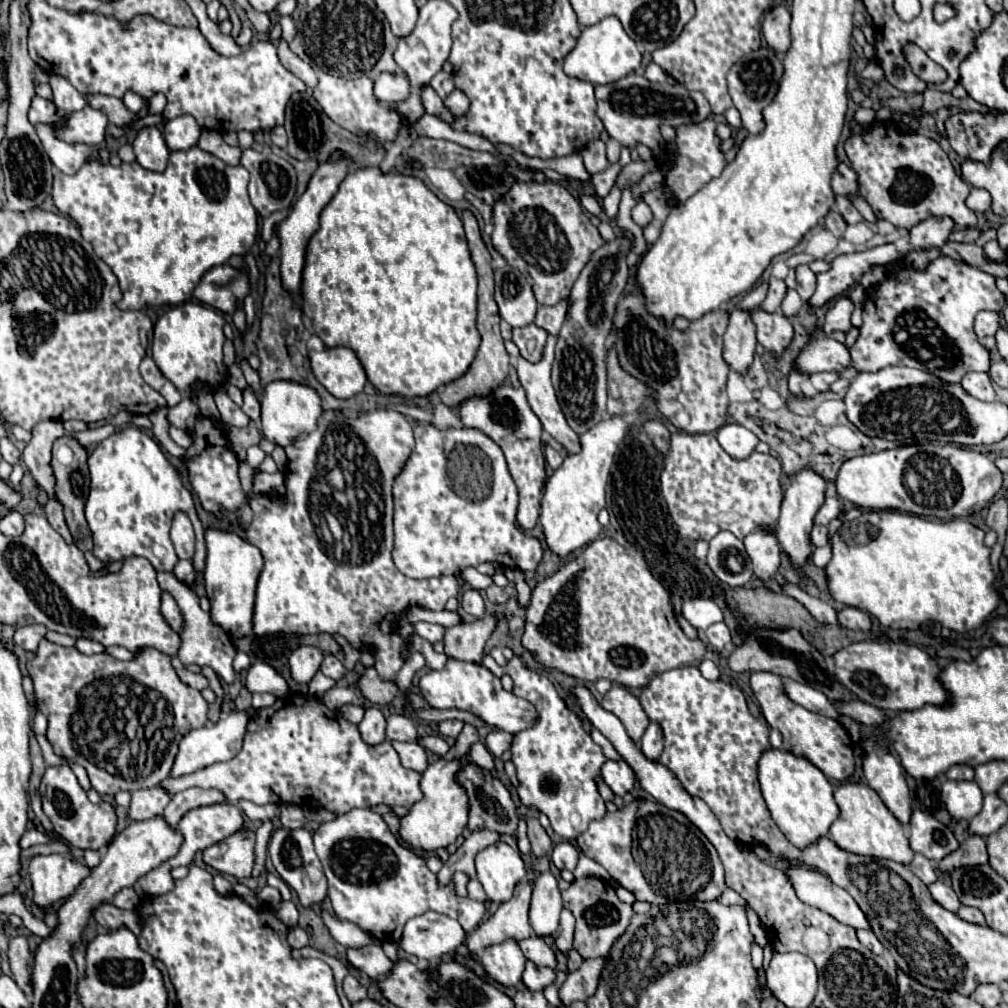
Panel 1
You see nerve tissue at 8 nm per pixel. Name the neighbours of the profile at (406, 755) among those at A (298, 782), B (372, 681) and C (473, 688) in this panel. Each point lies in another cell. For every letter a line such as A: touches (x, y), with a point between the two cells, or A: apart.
A: touches (400, 759)
B: apart
C: apart

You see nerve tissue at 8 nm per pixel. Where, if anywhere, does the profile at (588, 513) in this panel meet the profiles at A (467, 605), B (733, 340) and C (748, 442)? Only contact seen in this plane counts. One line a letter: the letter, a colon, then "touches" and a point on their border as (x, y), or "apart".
A: apart
B: apart
C: apart

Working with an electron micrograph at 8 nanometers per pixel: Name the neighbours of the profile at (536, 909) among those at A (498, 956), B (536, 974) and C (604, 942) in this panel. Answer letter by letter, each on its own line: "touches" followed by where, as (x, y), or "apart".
A: apart
B: apart
C: touches (561, 899)

